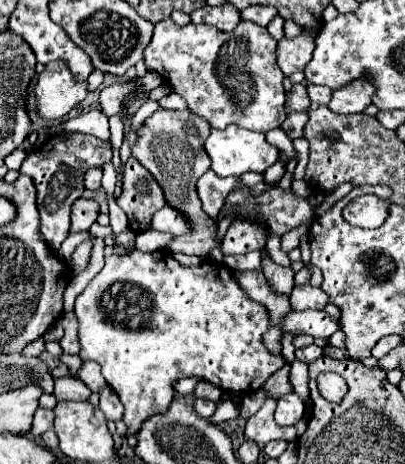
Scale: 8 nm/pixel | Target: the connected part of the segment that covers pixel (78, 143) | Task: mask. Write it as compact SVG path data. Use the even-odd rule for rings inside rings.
M57 134L51 136L43 146L39 146L35 152L31 152L21 170L23 174L31 176L37 186L37 206L41 214L41 234L47 240L51 250L59 250L61 242L67 238L67 216L71 212L71 204L81 198L85 190L85 174L91 168L101 168L105 162L111 162L113 150L111 144L95 138L91 134Z

